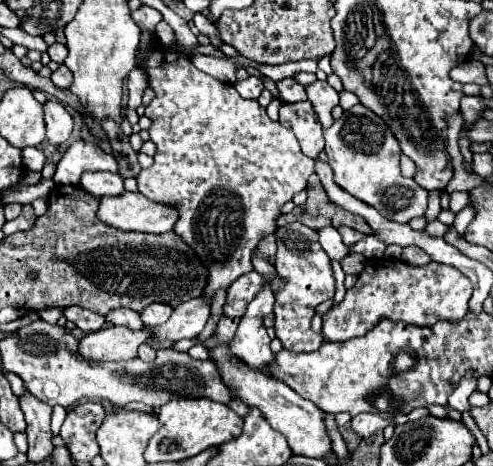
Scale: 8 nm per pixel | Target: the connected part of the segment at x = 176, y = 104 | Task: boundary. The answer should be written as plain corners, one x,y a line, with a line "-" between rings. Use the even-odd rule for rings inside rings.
142,31
142,45
158,47
138,59
138,67
148,75
148,87
156,93
146,107
146,117
154,121
150,127
150,141
156,143
158,151
154,155
154,165
142,169
136,177
138,191
152,201
178,207
180,219
174,231
190,243
206,265
210,277
204,295
212,301
216,289
228,289
240,275
252,271
250,253
264,235
276,231
280,207
298,191
306,189
306,181
314,173
314,161
300,151
298,139
290,129
284,129
278,121
270,121
266,109
262,109
258,101
242,99
228,83
198,71
190,55
164,49
156,35
148,31

